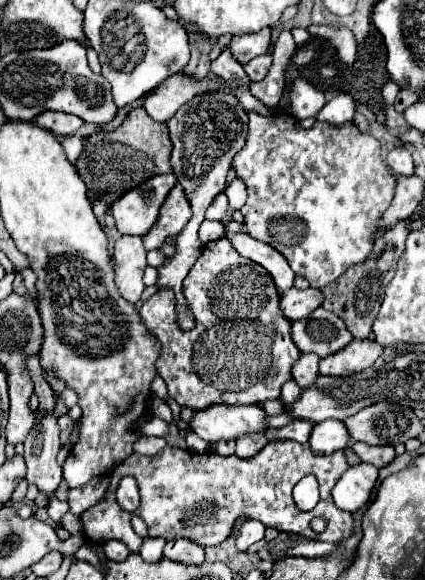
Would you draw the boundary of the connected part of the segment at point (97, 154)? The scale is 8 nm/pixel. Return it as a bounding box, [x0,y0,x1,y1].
[77,107,173,203]

